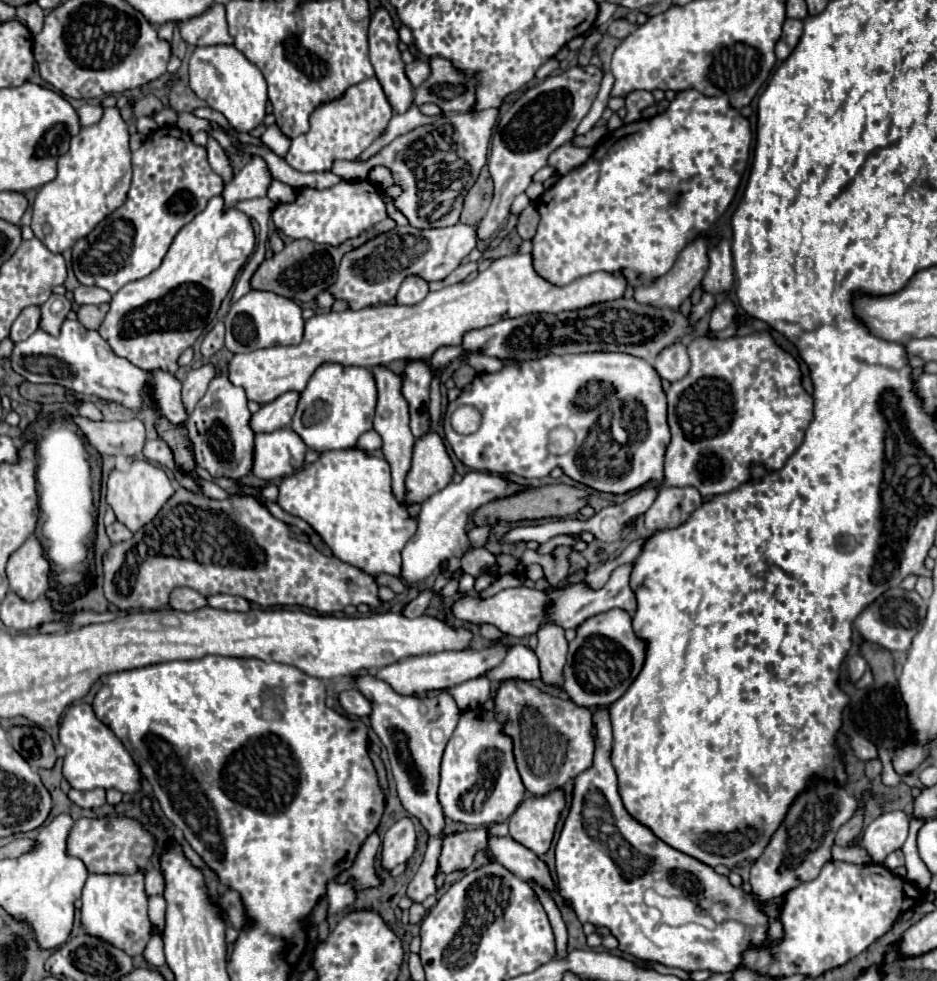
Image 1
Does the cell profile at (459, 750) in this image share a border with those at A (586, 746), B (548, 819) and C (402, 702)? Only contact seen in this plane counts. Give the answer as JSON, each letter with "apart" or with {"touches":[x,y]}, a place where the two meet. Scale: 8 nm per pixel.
{"A":{"touches":[512,748]},"B":{"touches":[516,808]},"C":{"touches":[439,767]}}

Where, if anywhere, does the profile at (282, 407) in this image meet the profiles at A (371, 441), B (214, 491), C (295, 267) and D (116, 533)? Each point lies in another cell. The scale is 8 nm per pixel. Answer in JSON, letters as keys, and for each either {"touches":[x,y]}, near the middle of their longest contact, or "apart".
{"A":"apart","B":"apart","C":"apart","D":"apart"}

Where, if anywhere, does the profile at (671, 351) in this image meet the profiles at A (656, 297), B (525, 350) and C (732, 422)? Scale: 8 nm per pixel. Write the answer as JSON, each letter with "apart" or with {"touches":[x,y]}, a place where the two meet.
{"A":"apart","B":{"touches":[662,349]},"C":{"touches":[689,365]}}

